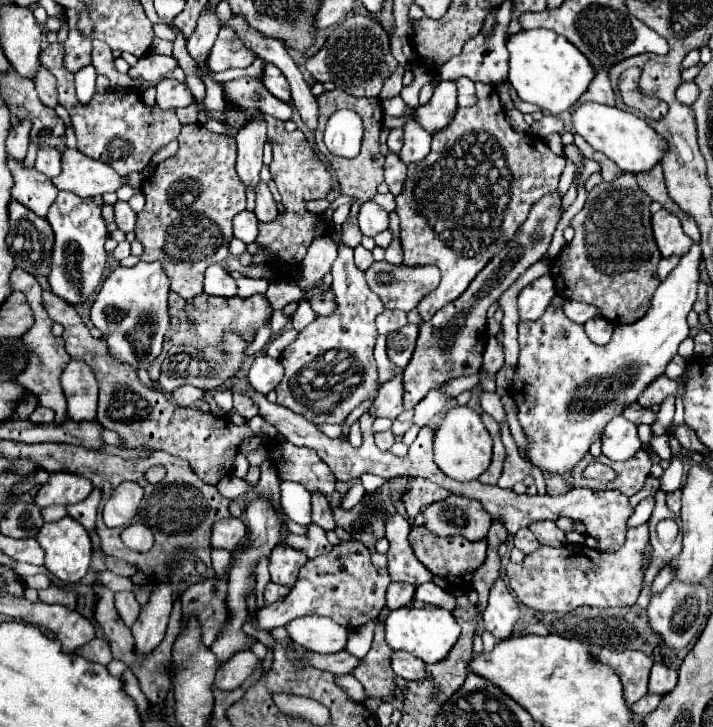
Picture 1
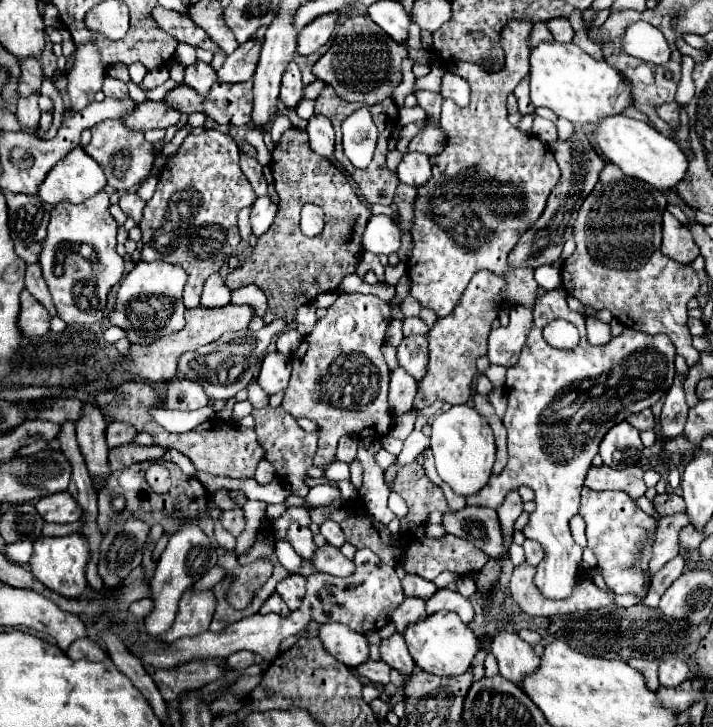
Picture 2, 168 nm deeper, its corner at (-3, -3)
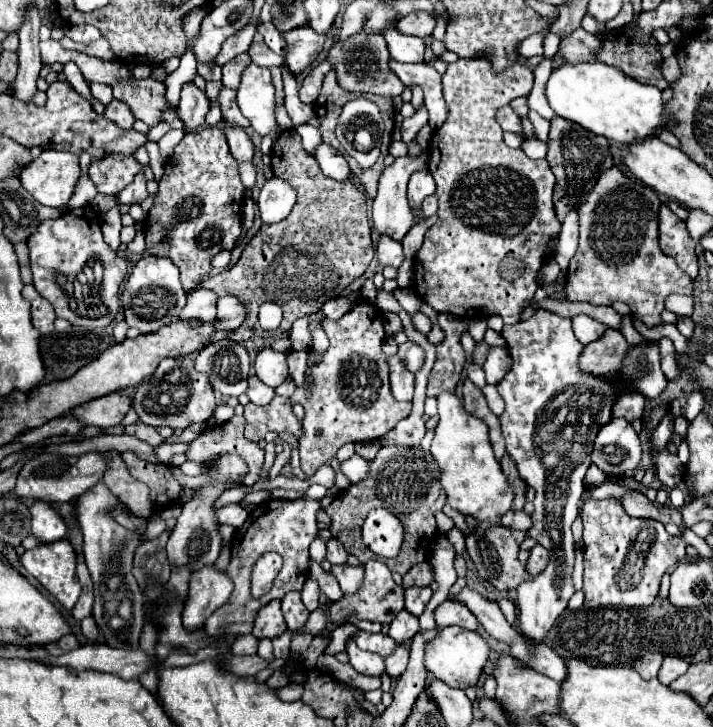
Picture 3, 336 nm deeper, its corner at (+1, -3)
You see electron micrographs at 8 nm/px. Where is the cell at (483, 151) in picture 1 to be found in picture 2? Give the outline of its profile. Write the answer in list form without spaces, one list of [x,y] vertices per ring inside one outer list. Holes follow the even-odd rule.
[[[511,21],[503,29],[501,45],[505,51],[505,69],[499,73],[487,73],[475,63],[457,63],[447,67],[447,71],[469,81],[471,103],[467,107],[459,107],[449,99],[443,101],[441,127],[447,135],[447,143],[443,153],[429,159],[433,167],[433,177],[429,179],[429,183],[425,183],[419,189],[415,201],[415,221],[411,229],[413,255],[407,261],[411,295],[421,303],[421,307],[433,309],[439,317],[445,317],[455,309],[471,277],[482,269],[505,277],[507,289],[505,289],[505,297],[501,297],[501,305],[513,305],[513,307],[529,305],[529,309],[533,309],[537,299],[539,285],[534,278],[534,269],[529,267],[513,269],[507,261],[521,233],[525,233],[525,229],[531,229],[533,221],[541,217],[545,209],[545,201],[561,175],[551,149],[535,135],[527,135],[507,121],[505,101],[513,93],[517,83],[529,73],[527,41],[531,27],[533,25],[529,21]]]

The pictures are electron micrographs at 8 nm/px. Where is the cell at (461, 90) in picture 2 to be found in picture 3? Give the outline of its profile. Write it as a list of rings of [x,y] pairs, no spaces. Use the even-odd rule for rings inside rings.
[[[389,61],[389,67],[405,85],[419,85],[425,93],[425,107],[429,111],[429,125],[439,128],[447,119],[447,109],[443,101],[443,83],[441,73],[437,73],[427,63],[397,63]]]

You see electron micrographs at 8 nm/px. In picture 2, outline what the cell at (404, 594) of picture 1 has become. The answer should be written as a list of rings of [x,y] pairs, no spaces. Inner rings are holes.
[[[407,597],[391,614],[391,622],[397,627],[397,633],[405,633],[405,629],[409,625],[413,625],[425,617],[427,617],[425,603],[415,597]]]

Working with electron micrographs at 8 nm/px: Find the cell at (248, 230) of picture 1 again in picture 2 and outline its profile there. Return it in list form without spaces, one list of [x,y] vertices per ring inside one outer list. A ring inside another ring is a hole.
[[[263,195],[259,197],[255,203],[253,203],[253,211],[251,211],[251,229],[257,237],[261,237],[261,233],[265,233],[273,219],[277,215],[277,205],[271,201],[269,195]]]

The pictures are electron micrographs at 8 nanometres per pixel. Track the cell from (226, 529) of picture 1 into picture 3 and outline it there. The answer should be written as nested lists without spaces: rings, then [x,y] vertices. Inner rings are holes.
[[[225,505],[225,507],[221,507],[221,509],[217,511],[219,523],[221,523],[221,525],[231,525],[231,527],[235,527],[235,529],[239,529],[239,527],[245,523],[247,515],[249,515],[249,511],[243,509],[241,505]]]

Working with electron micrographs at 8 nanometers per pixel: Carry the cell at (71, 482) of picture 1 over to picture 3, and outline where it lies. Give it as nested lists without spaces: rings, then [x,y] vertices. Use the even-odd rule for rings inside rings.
[[[35,501],[33,503],[33,507],[31,507],[31,529],[33,529],[33,535],[41,543],[59,541],[67,535],[63,515],[55,509],[53,503],[47,503],[47,501]]]

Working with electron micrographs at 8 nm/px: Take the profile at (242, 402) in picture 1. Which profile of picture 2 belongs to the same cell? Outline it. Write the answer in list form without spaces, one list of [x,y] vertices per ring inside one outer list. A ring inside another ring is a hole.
[[[251,383],[247,387],[247,391],[249,391],[249,401],[251,401],[251,405],[255,409],[261,409],[261,407],[267,407],[269,405],[269,395],[257,383]]]

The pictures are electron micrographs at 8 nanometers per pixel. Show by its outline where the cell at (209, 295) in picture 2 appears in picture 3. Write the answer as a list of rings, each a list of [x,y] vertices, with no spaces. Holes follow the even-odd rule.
[[[195,289],[187,295],[187,305],[181,311],[181,319],[213,321],[217,317],[217,295],[211,289]]]

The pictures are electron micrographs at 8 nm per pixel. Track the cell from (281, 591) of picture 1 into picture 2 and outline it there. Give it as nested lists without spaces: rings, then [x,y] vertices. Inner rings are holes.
[[[273,593],[273,595],[263,603],[263,607],[261,607],[259,613],[261,613],[261,615],[265,615],[265,613],[277,613],[277,615],[281,615],[281,617],[287,617],[291,611],[289,611],[289,607],[285,605],[285,601],[281,601],[281,597],[277,597],[277,593]]]

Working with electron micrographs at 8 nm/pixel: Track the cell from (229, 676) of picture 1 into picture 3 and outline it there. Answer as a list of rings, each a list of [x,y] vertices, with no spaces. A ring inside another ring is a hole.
[[[239,635],[231,647],[233,655],[255,655],[257,653],[257,637],[253,635]]]

